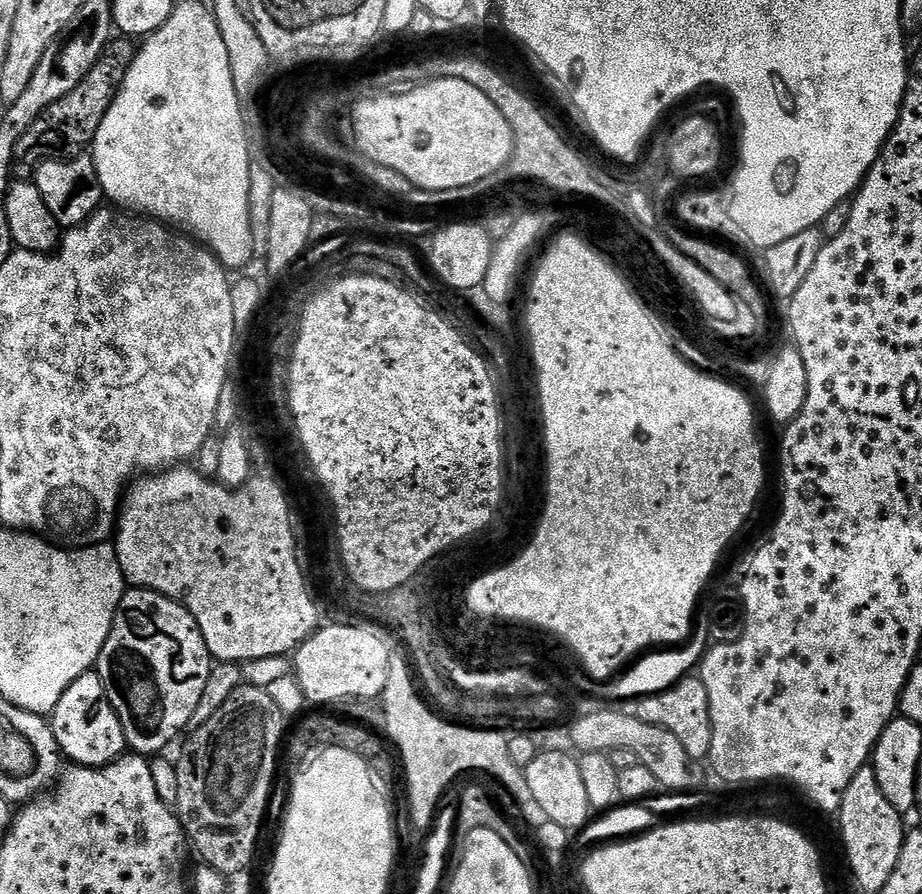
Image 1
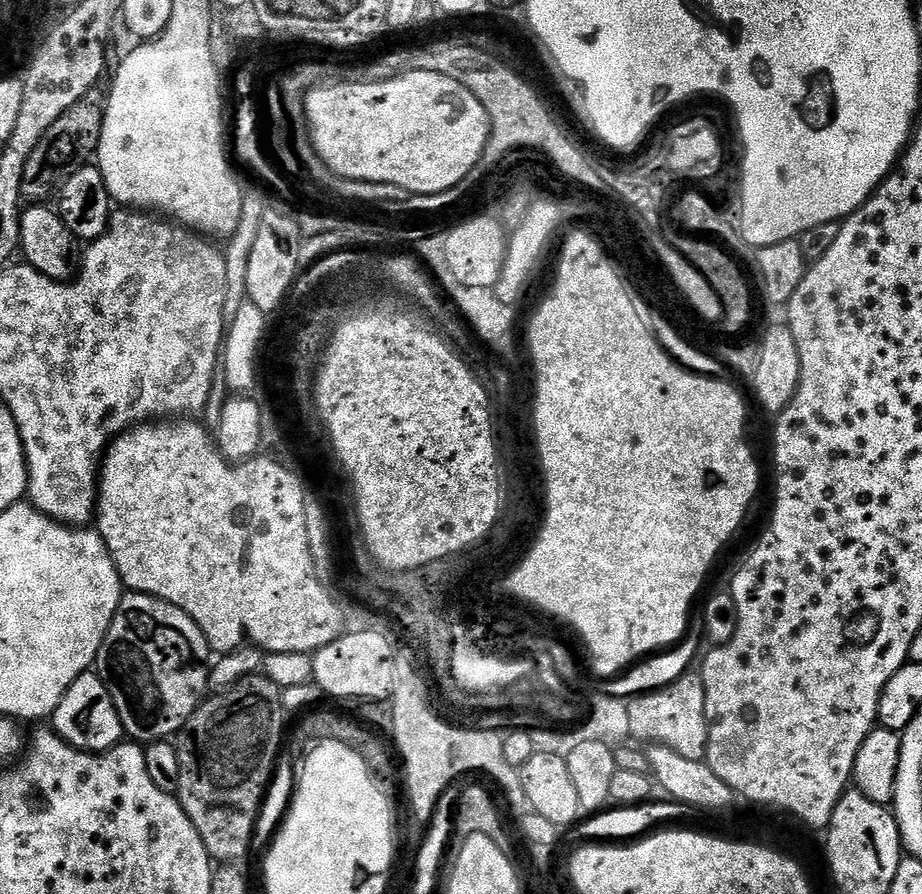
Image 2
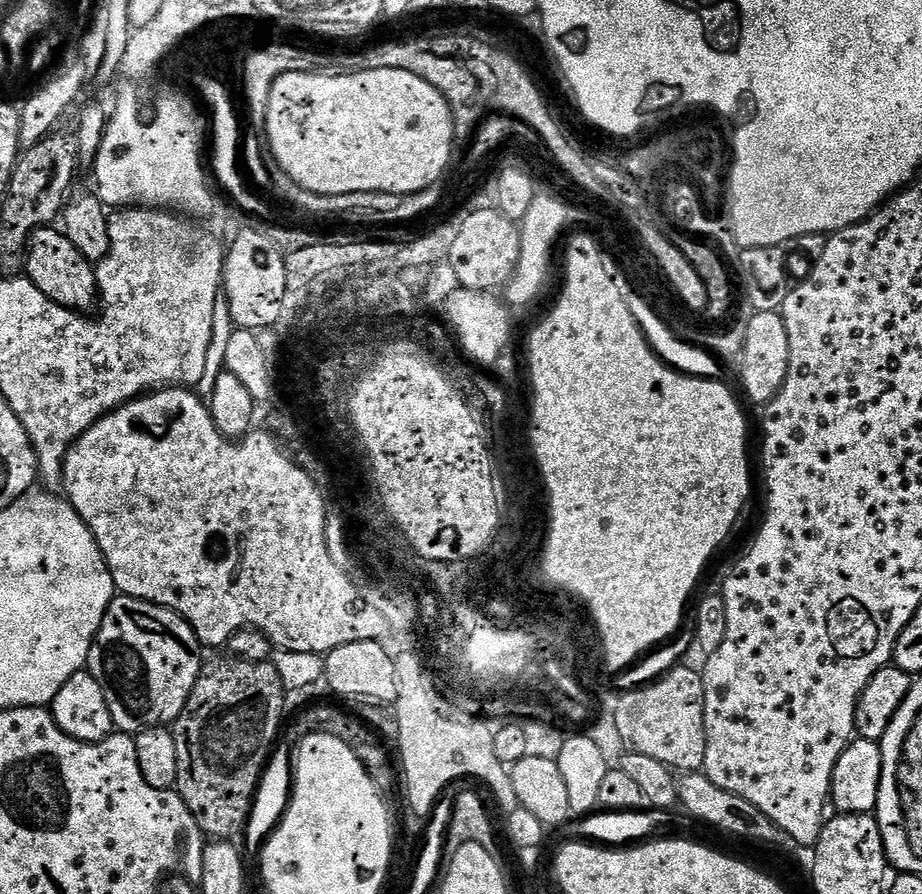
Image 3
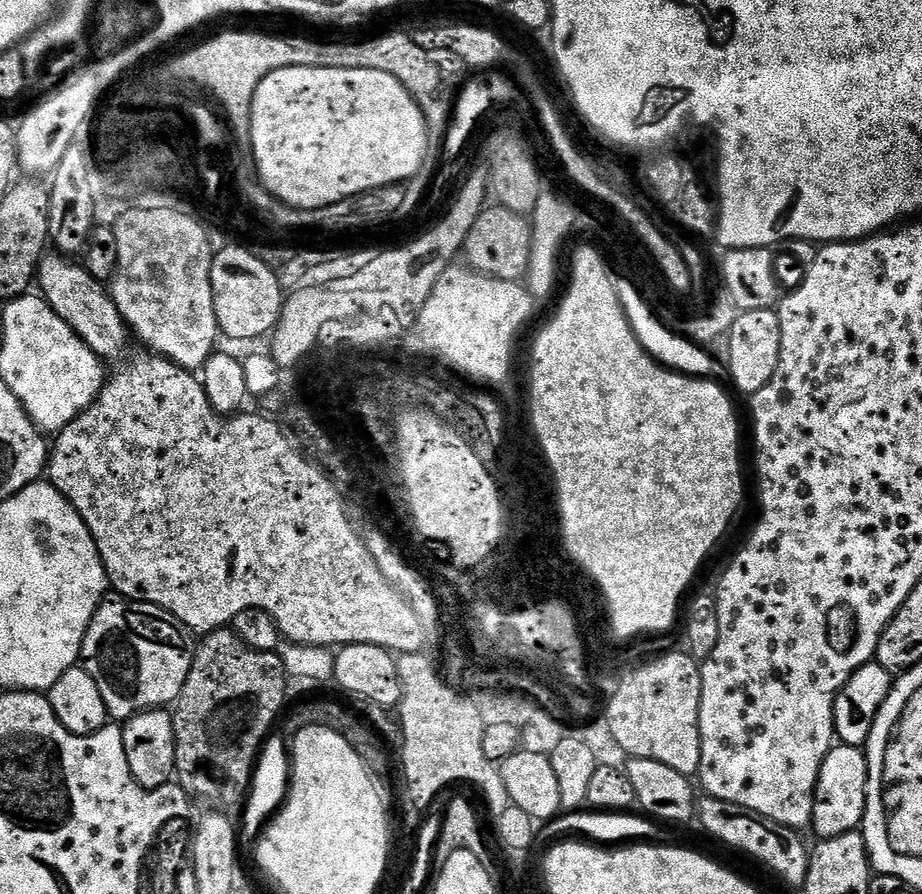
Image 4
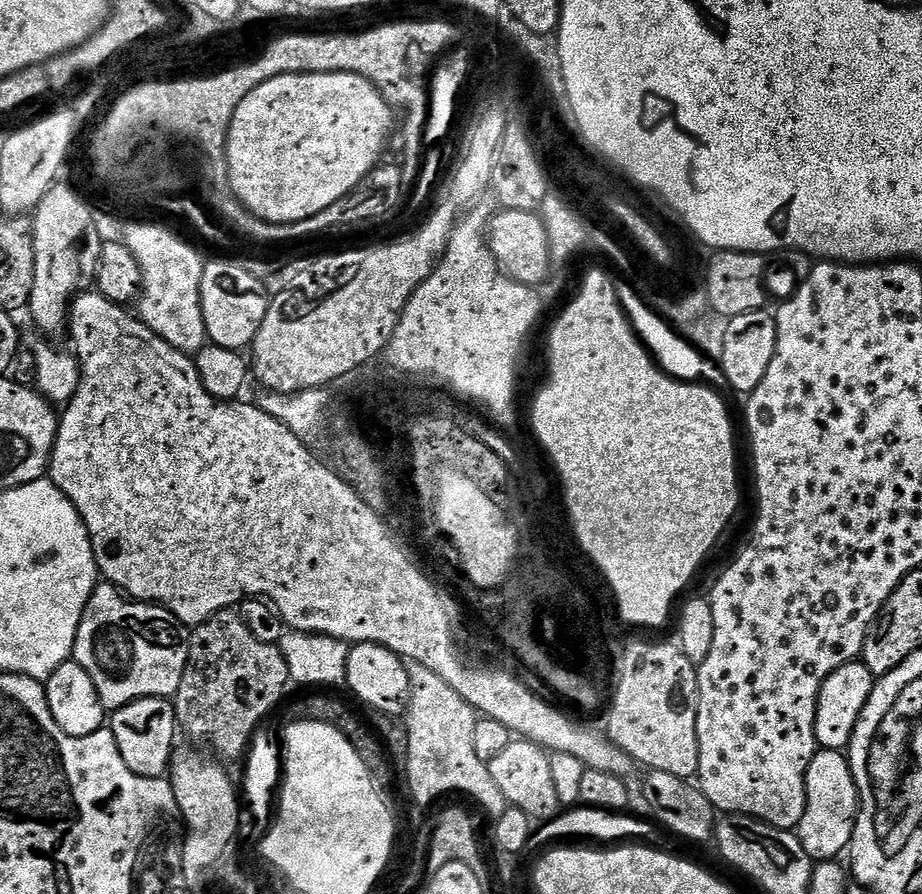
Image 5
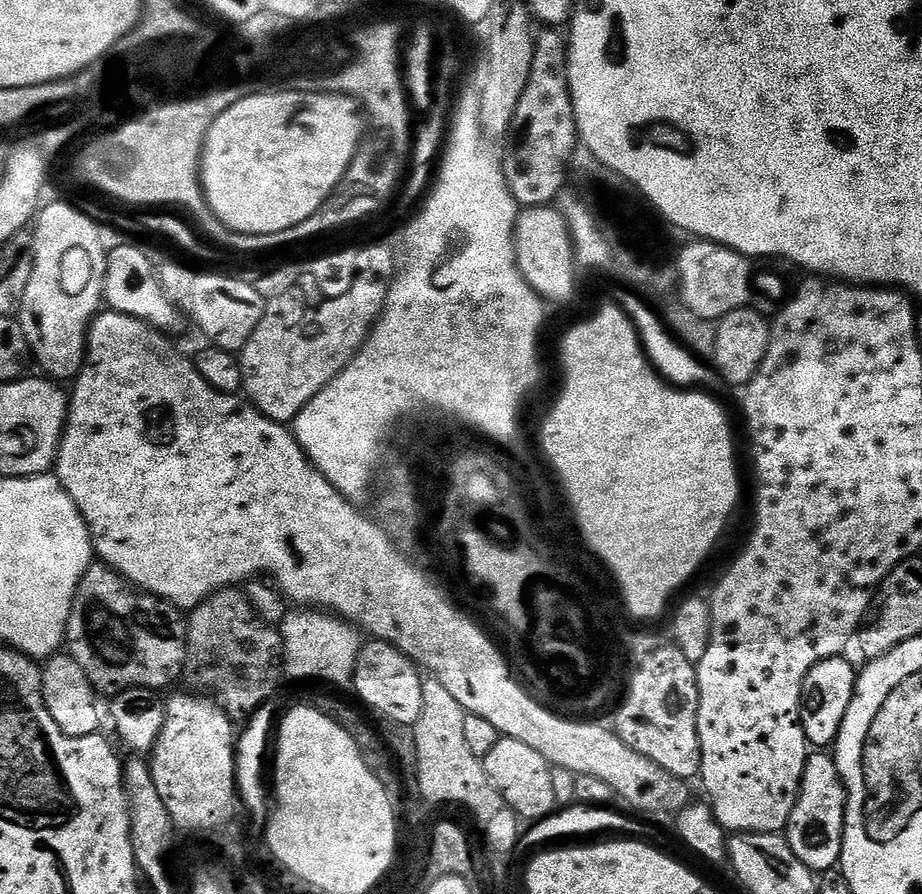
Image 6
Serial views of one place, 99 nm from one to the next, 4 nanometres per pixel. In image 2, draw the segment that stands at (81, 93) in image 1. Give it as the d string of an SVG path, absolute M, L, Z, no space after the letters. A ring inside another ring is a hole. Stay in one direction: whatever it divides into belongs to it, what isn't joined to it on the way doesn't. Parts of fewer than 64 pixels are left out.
M96 94L83 96L62 118L50 126L42 134L42 138L34 146L26 166L22 170L22 186L20 195L28 202L44 202L48 195L53 195L54 190L59 189L62 181L69 172L83 168L89 163L90 157L95 153L96 145L102 134L104 125L105 101L96 97Z

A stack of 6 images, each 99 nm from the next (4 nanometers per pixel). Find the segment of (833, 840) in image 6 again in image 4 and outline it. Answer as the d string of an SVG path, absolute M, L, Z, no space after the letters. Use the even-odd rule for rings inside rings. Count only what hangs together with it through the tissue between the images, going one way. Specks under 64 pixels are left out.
M837 743L826 754L822 770L816 783L814 814L811 831L816 831L821 841L838 838L847 832L855 832L864 824L866 810L866 786L868 785L868 763L863 748Z

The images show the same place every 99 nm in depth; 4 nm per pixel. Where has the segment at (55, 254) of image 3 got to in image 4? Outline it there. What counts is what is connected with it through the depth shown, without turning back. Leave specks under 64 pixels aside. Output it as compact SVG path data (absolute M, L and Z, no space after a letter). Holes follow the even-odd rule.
M44 255L40 259L38 288L44 299L48 301L50 307L80 335L82 342L86 342L86 346L90 346L90 350L95 356L100 357L105 362L111 362L111 360L120 360L127 354L130 329L125 324L118 306L112 300L111 291L101 281L96 280L94 274L90 274L83 263L71 264L64 256Z

